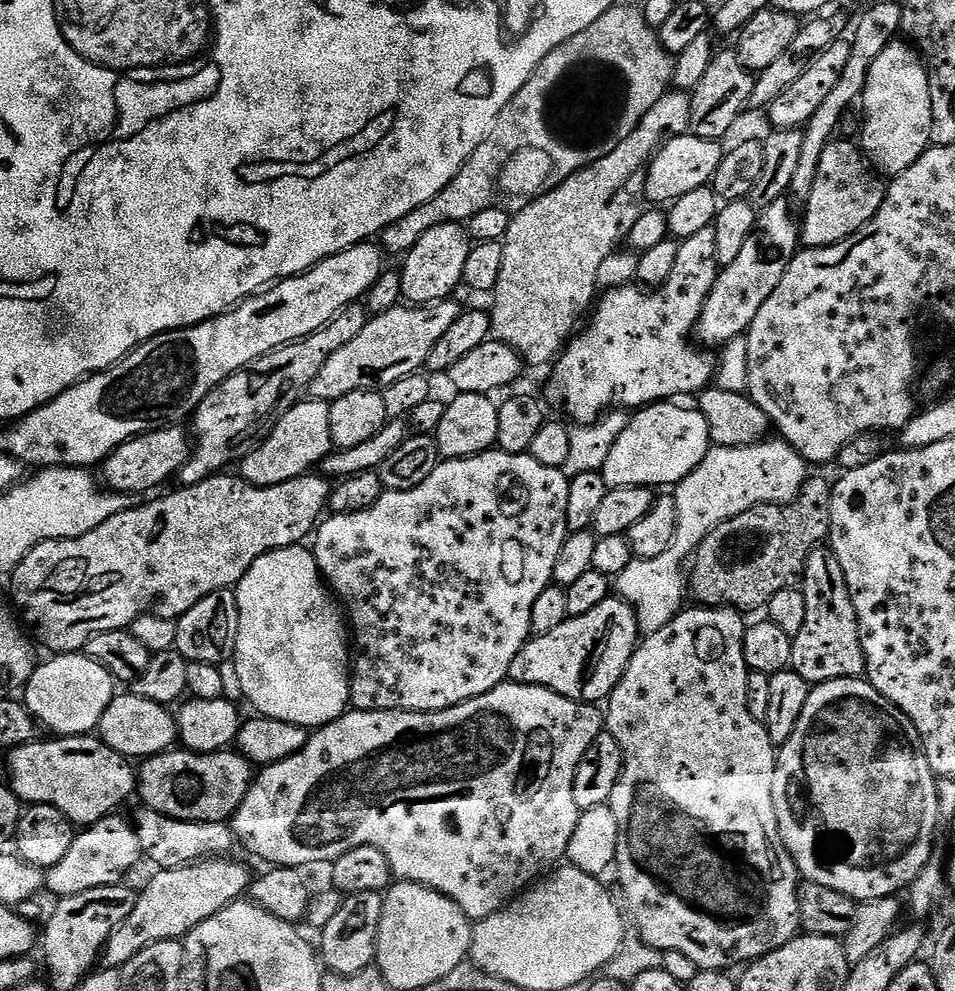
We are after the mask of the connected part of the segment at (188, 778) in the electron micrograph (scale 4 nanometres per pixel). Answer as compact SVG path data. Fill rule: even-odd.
M169 750L147 757L138 768L138 800L143 807L190 822L228 822L236 815L254 779L254 765L236 750Z

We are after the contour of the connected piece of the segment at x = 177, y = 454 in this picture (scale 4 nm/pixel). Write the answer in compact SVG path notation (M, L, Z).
M180 426L156 428L118 446L102 462L103 483L114 492L137 494L136 492L148 492L151 488L166 483L171 476L173 479L192 455L192 444L186 432L184 437L182 429Z

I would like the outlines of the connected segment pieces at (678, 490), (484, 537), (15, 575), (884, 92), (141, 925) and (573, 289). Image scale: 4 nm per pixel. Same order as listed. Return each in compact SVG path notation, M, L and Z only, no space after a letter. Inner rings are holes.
M768 438L759 444L751 444L745 448L709 447L706 458L702 458L700 465L685 480L681 480L679 484L675 485L678 530L674 534L674 542L670 542L666 554L658 554L658 558L650 558L649 560L633 558L630 566L626 566L626 570L622 570L622 574L618 574L614 578L615 595L619 599L625 600L634 610L641 637L658 634L658 630L662 630L662 626L669 624L685 607L685 565L691 561L697 546L708 537L710 530L714 530L722 522L726 522L759 504L790 503L802 490L802 486L809 475L809 465L793 450L791 444L785 444L779 438Z
M489 450L477 456L462 458L461 460L441 459L440 465L434 470L434 474L430 474L430 478L426 478L426 482L422 482L422 486L414 486L414 490L398 490L397 492L385 490L382 498L378 498L378 502L374 502L374 506L370 506L370 510L358 510L354 514L329 515L315 529L314 541L316 540L316 544L314 543L314 551L316 561L320 567L320 574L324 577L327 587L335 593L339 603L346 609L346 616L350 621L352 631L350 636L350 683L352 686L350 704L355 711L441 712L447 708L458 706L467 700L478 698L508 680L510 662L514 662L514 658L518 658L518 650L522 650L533 635L532 627L530 626L530 610L534 610L534 602L538 598L538 594L542 594L542 590L546 590L553 583L552 575L554 574L554 562L558 562L558 550L562 550L562 542L566 542L566 538L570 535L568 523L566 522L566 502L570 498L568 481L569 477L565 476L561 469L544 466L529 454L519 456L518 454L506 454L499 450Z
M232 474L211 476L197 484L177 487L177 492L172 492L169 496L160 496L157 500L150 501L149 504L137 503L124 512L114 514L114 518L106 518L106 522L102 522L102 526L90 530L90 534L82 534L78 538L70 538L69 540L47 540L34 546L30 550L30 554L26 554L23 562L13 568L10 573L10 579L12 579L11 603L22 620L22 615L24 615L25 621L23 620L23 623L27 625L30 632L30 627L32 627L33 633L31 632L31 635L33 637L36 635L49 648L49 653L63 654L65 652L80 652L86 646L86 642L90 638L94 638L94 634L102 634L119 628L127 629L136 619L146 614L154 614L167 620L176 620L182 614L186 614L186 610L190 610L190 606L194 606L202 598L206 598L206 594L214 594L218 590L232 588L239 584L243 576L250 570L250 566L254 566L254 562L258 562L258 558L262 558L262 554L273 552L279 548L289 548L295 544L303 545L307 541L307 536L309 539L313 535L314 529L321 523L333 489L333 485L320 474L299 476L290 482L282 482L278 486L266 486L265 488L249 484L239 475L228 475Z
M900 43L886 46L886 50L878 54L874 66L870 66L870 78L862 97L862 131L858 136L858 143L872 161L872 167L888 178L914 166L920 155L928 151L932 139L928 70L915 47Z
M236 858L197 860L195 864L187 864L181 868L165 868L155 874L157 876L144 889L139 889L134 910L130 910L130 918L117 926L109 938L102 953L103 963L107 967L119 970L126 962L130 962L130 958L134 958L134 954L146 950L146 946L163 940L180 940L187 936L190 930L194 930L194 926L206 922L206 918L218 914L218 910L222 910L227 904L241 899L249 891L254 879L253 873L248 873L247 866L239 864Z
M576 172L556 188L529 199L525 203L528 205L512 216L502 241L502 274L498 274L498 282L490 293L491 339L510 346L525 365L532 367L533 364L536 368L551 365L573 339L576 323L583 318L584 311L586 316L593 307L598 296L598 270L602 262L606 262L630 234L629 228L616 228L616 220L612 220L612 212L608 212L612 201L596 198L596 172L584 172L584 175Z

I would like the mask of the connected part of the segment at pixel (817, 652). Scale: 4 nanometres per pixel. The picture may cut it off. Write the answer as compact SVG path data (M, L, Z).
M821 546L806 558L802 591L806 598L806 622L802 622L802 630L792 637L791 671L798 674L809 686L825 684L831 680L855 680L865 675L866 658L860 645L858 630L858 614L854 610L854 602L850 602L850 590L846 586L846 574L842 574L842 566L833 554L831 547Z

